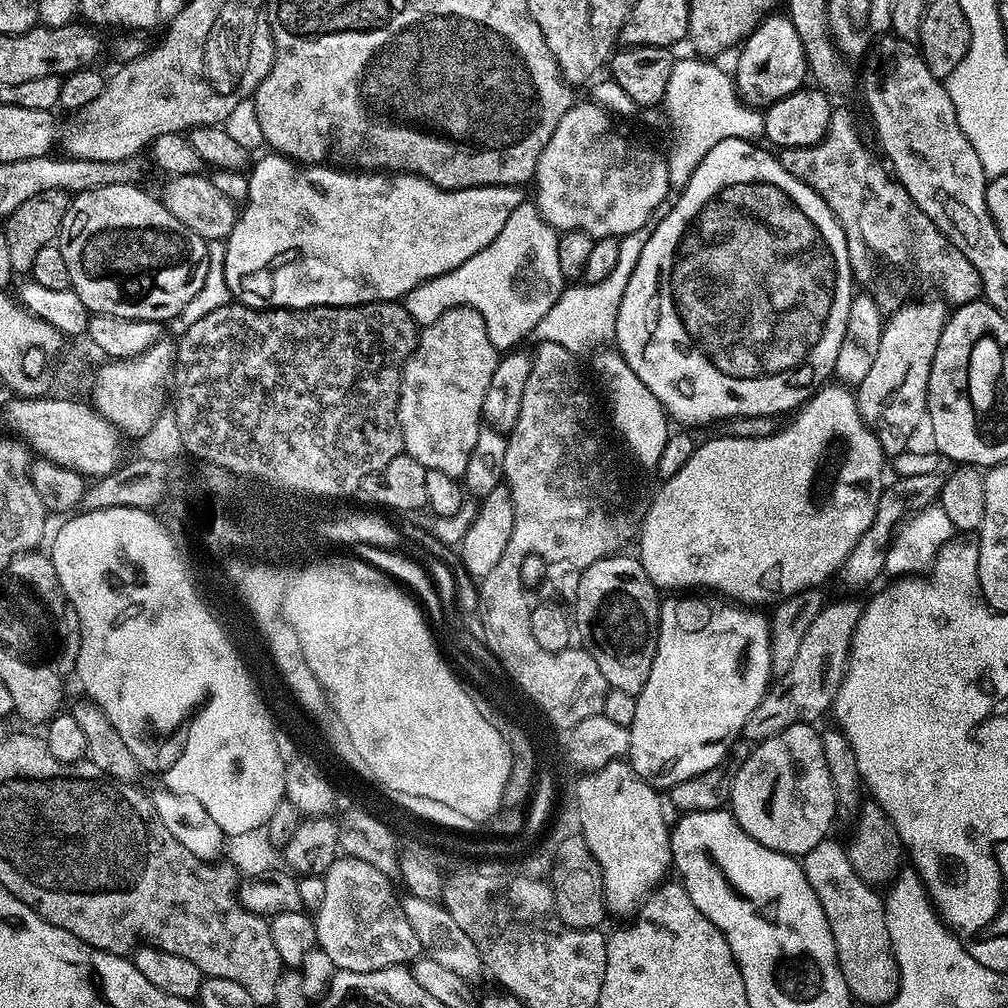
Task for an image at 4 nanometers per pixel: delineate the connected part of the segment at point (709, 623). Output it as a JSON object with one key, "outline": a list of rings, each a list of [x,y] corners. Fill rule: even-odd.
{"outline":[[[680,594],[677,600],[665,599],[660,605],[660,633],[654,666],[650,666],[650,678],[646,678],[646,686],[641,692],[635,693],[637,705],[635,707],[634,722],[628,728],[628,747],[630,749],[630,763],[634,771],[657,790],[671,790],[678,782],[686,782],[686,778],[694,778],[711,768],[721,767],[725,763],[724,755],[728,747],[737,739],[741,739],[746,718],[754,714],[758,702],[768,695],[773,683],[772,651],[770,650],[770,620],[763,611],[753,610],[748,606],[737,606],[724,598],[713,598],[708,594]]]}

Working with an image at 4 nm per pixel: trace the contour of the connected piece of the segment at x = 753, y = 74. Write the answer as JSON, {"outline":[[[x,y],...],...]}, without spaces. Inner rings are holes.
{"outline":[[[776,15],[766,16],[765,20],[749,34],[739,49],[740,57],[736,60],[734,81],[739,98],[748,107],[757,110],[767,110],[774,102],[805,87],[806,77],[809,75],[808,59],[804,56],[802,38],[798,38],[798,30],[794,30],[787,15]]]}

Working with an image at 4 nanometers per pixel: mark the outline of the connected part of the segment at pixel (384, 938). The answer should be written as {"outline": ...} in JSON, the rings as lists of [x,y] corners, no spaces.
{"outline":[[[341,855],[327,868],[323,880],[325,897],[314,916],[316,941],[336,970],[374,972],[413,963],[421,955],[421,942],[411,929],[393,881],[376,866],[356,857]]]}

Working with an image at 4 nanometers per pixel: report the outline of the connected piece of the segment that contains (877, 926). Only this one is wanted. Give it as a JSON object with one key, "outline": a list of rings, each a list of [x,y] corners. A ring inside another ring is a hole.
{"outline":[[[835,838],[818,842],[814,850],[810,850],[802,858],[806,882],[810,882],[810,890],[818,894],[818,902],[822,902],[822,910],[826,910],[826,922],[830,922],[830,934],[834,934],[836,957],[842,970],[842,978],[846,978],[846,986],[853,1001],[861,1000],[864,1004],[880,1004],[886,1006],[898,994],[900,989],[900,971],[894,958],[894,950],[890,942],[890,934],[886,930],[886,914],[884,902],[873,885],[862,882],[854,866],[850,866],[848,849]]]}

